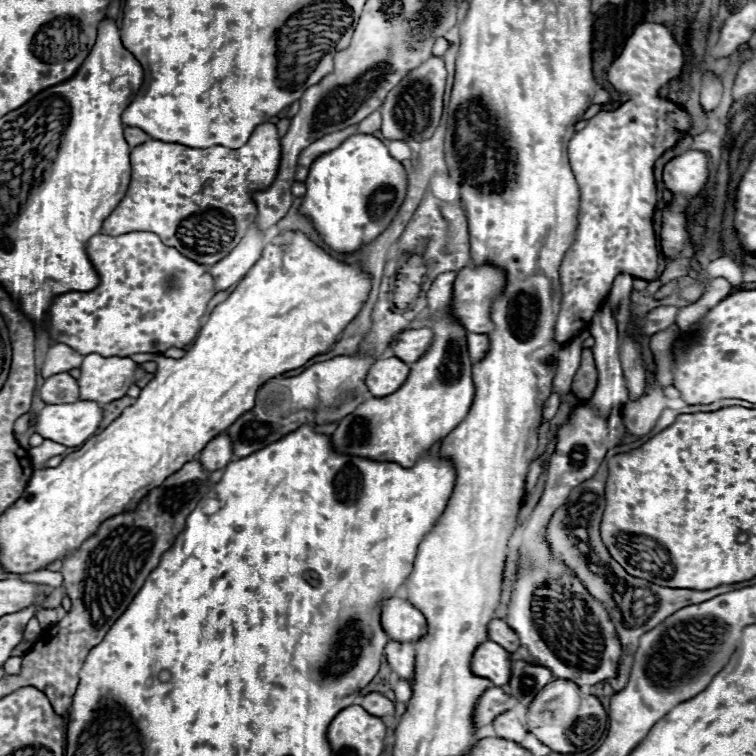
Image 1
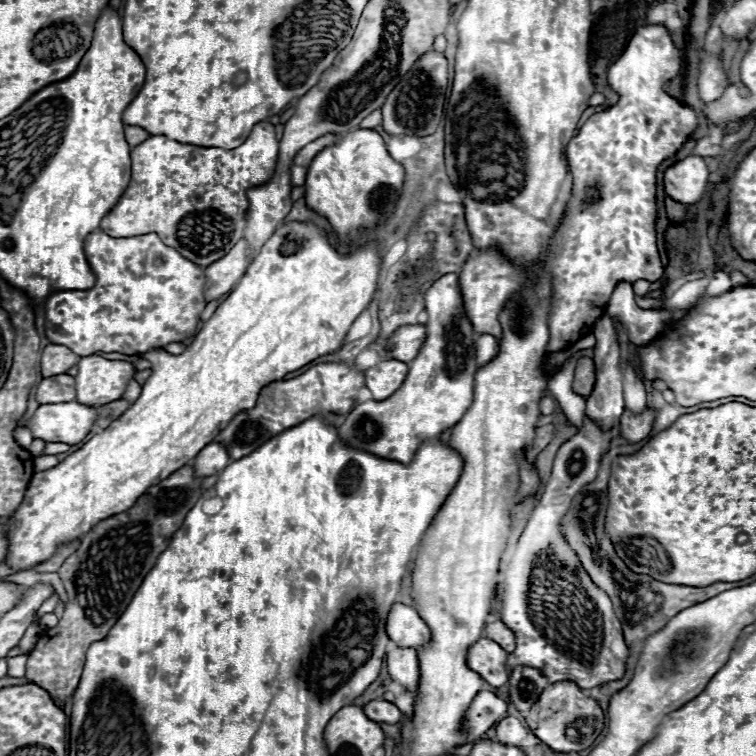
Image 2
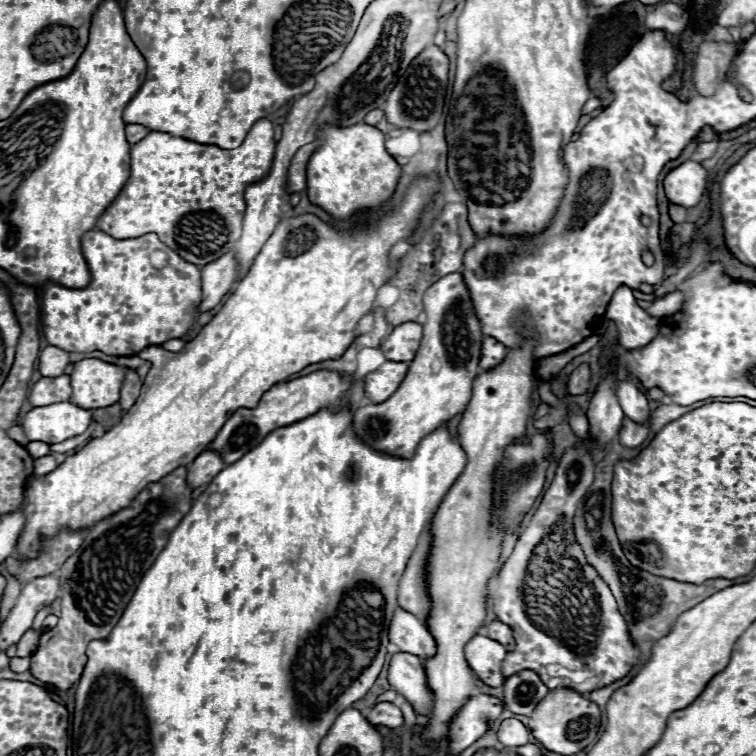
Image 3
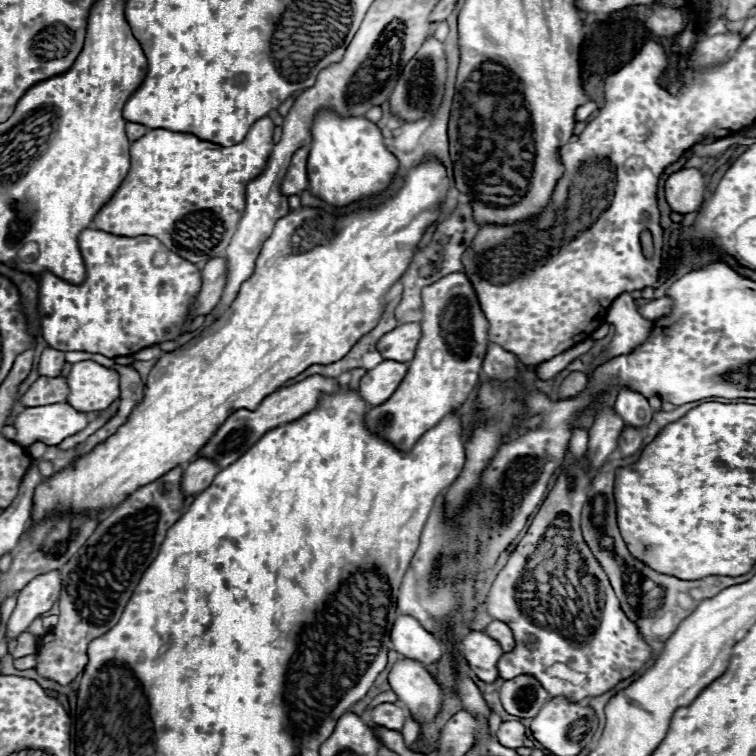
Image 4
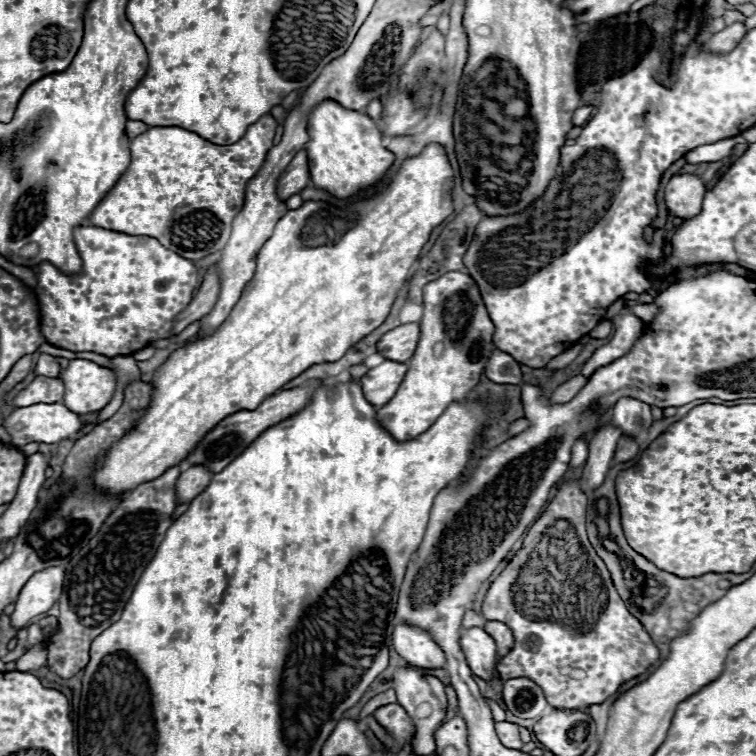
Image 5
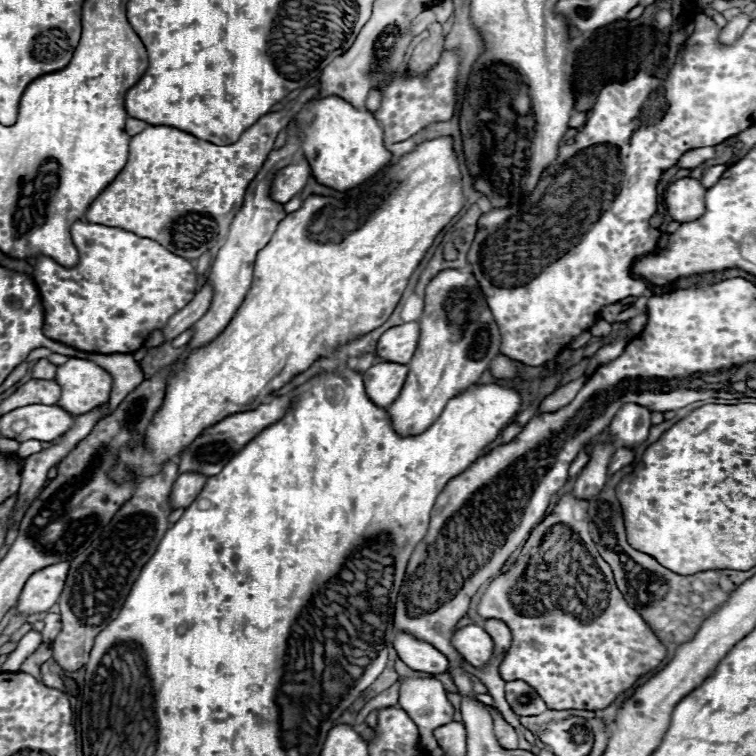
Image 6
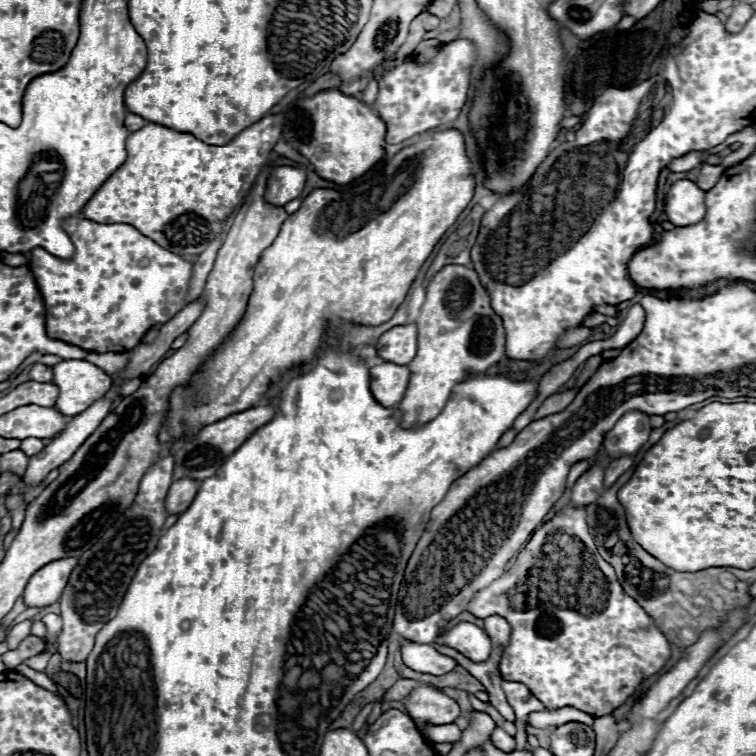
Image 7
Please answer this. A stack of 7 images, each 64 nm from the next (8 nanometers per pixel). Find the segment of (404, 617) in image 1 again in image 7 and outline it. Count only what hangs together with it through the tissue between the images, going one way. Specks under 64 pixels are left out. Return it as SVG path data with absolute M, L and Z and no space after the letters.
M400 640L400 654L408 668L424 674L442 676L456 668L456 660L440 654L430 644L418 644L410 640Z

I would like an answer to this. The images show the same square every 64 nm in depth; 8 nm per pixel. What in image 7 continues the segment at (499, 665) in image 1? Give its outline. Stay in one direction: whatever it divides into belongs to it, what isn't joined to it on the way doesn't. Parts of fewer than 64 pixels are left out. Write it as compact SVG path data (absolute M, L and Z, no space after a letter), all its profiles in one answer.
M470 622L456 624L448 632L444 632L442 640L446 646L462 652L472 662L486 662L492 650L488 634L480 626Z

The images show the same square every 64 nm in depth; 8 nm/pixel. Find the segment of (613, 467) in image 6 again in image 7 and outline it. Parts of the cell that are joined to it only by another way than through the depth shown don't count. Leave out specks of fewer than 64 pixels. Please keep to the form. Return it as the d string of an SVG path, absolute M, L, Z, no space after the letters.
M626 456L626 458L616 458L608 464L606 468L606 478L604 478L604 486L612 486L628 468L632 466L632 456Z

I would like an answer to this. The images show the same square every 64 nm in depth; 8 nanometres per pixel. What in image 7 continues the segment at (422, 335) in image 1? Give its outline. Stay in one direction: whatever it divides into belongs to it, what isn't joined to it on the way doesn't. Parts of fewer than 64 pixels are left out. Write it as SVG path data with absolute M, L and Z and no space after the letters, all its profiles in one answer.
M404 324L384 332L376 344L378 356L386 362L404 366L416 356L416 326Z

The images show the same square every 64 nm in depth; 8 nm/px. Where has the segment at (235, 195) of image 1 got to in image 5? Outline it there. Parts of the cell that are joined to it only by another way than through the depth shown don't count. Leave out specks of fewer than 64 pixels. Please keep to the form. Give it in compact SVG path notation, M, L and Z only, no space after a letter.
M266 114L230 146L212 144L182 128L148 128L130 142L132 162L118 184L94 208L90 224L130 236L156 238L162 246L188 260L220 252L230 238L234 218L244 206L246 184L264 164L279 125Z

